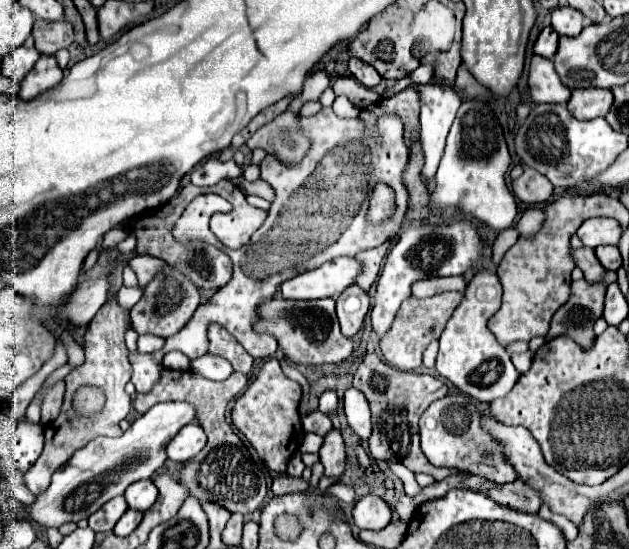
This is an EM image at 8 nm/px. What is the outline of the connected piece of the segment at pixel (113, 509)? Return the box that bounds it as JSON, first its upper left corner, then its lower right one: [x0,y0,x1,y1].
[88,495,128,531]

